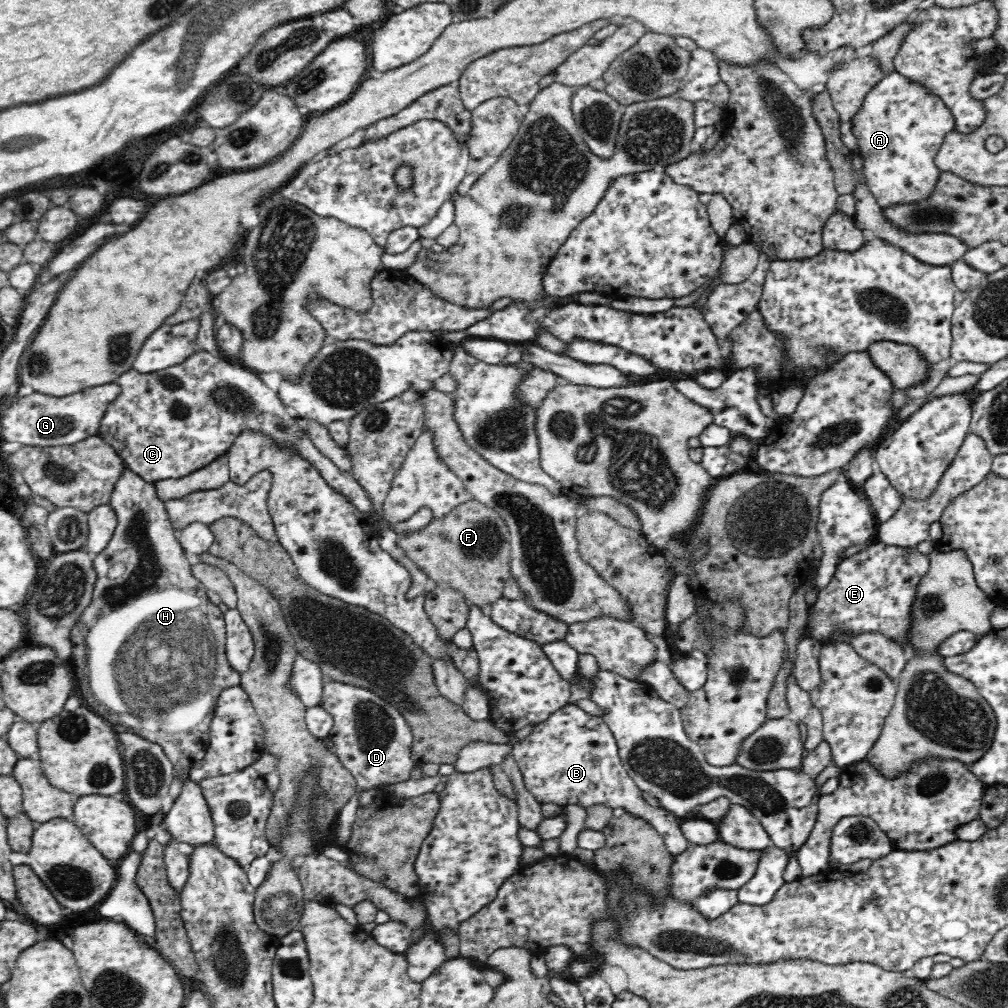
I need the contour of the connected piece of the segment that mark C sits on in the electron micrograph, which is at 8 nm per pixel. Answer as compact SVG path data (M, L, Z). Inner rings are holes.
M196 351L193 355L190 355L184 362L172 365L157 371L150 372L138 372L136 369L132 368L126 372L121 373L119 379L119 388L121 388L121 393L107 406L104 416L102 417L100 426L99 426L99 437L108 443L117 454L124 460L125 466L131 472L138 474L145 482L155 485L156 482L160 480L180 480L180 478L186 478L206 466L210 466L214 460L227 456L230 452L230 448L234 446L233 442L235 438L244 431L254 431L254 433L264 433L268 435L274 443L279 446L279 448L285 448L287 452L295 452L299 454L303 460L307 460L313 468L319 470L320 475L323 476L323 479L335 492L342 494L354 507L356 507L360 512L368 513L372 510L372 501L368 497L367 492L363 490L363 487L352 477L351 472L342 471L340 468L337 468L334 463L332 463L328 458L325 458L313 445L313 442L310 440L310 437L306 435L305 427L300 418L296 416L291 416L285 409L283 402L278 393L270 389L261 379L258 377L258 374L253 370L246 369L240 362L228 359L225 356L217 356L209 353L208 351Z

